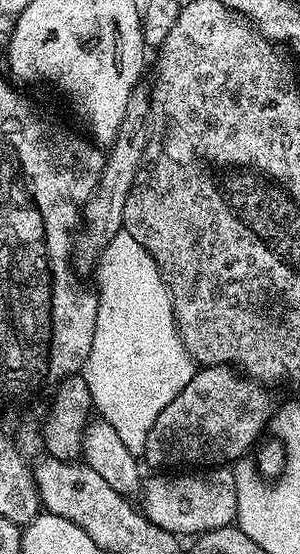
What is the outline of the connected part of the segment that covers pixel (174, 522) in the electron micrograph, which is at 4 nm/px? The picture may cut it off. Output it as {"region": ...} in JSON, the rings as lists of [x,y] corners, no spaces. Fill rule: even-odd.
{"region":[[[226,466],[211,469],[186,470],[175,474],[154,474],[143,483],[141,511],[156,526],[177,536],[208,532],[229,527],[236,518],[237,484],[235,473]]]}

